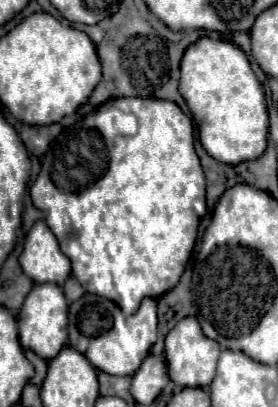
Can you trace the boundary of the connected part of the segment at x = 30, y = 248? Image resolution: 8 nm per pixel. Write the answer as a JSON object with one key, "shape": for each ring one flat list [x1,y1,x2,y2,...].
{"shape":[[36,221,32,225,32,229,28,231,26,241,24,241,24,249,22,249,20,257,18,257,18,261,20,261,22,271,34,283,46,283,46,281,50,281,50,283,62,285,68,279,68,275,70,275,70,259,60,251,54,233,48,229,48,225,44,221]]}

